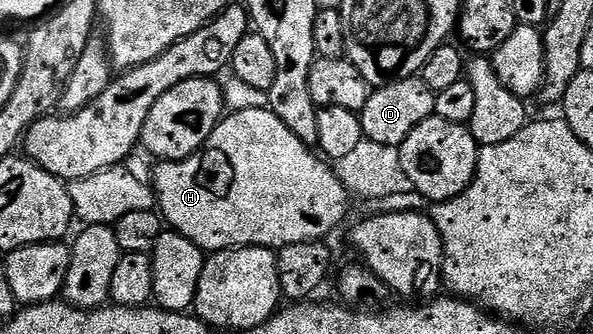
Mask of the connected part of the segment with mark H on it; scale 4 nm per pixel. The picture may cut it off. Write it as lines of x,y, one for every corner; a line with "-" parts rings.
268,107
230,111
194,156
161,162
151,172
155,204
164,223
206,254
228,248
272,248
324,241
345,220
347,191
336,171
304,144

